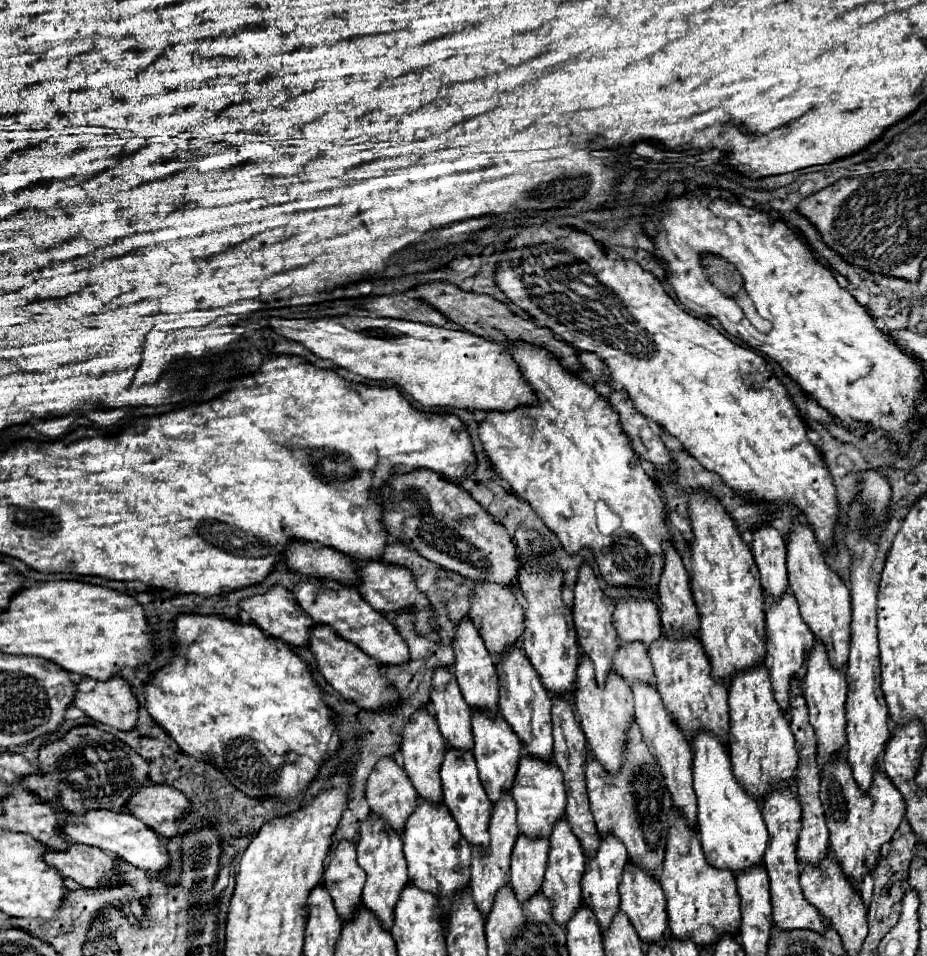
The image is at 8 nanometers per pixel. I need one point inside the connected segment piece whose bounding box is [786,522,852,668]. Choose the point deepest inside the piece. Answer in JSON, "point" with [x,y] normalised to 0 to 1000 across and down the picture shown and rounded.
{"point":[889,628]}

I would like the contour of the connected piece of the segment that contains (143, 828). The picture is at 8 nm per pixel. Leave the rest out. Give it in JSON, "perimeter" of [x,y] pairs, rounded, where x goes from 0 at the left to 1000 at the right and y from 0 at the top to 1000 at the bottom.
{"perimeter":[[[95,849],[95,854],[76,851],[73,860],[67,866],[67,874],[76,883],[104,885],[157,912],[175,912],[183,906],[183,891],[179,883],[173,881],[173,877],[168,874],[168,870],[164,870],[164,866],[160,866],[153,858],[149,858],[142,851],[132,849]]]}

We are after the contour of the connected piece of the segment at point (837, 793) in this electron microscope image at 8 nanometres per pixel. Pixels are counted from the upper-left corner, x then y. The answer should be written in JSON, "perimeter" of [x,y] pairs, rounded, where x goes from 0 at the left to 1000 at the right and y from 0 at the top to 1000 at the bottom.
{"perimeter":[[[906,795],[906,799],[898,799],[898,803],[887,803],[885,837],[891,849],[898,891],[904,897],[908,912],[921,925],[928,925],[930,918],[945,908],[949,900],[949,887],[958,883],[969,868],[977,849],[975,835],[951,808],[943,810],[943,820],[936,831],[932,831],[921,818],[915,797]]]}

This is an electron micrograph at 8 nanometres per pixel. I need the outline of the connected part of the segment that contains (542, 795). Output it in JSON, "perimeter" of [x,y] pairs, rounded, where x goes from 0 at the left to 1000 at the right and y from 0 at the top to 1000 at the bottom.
{"perimeter":[[[565,789],[552,822],[552,833],[559,843],[561,872],[572,877],[593,877],[598,862],[606,858],[611,849],[611,824],[608,824],[606,808],[595,797],[578,795]]]}

